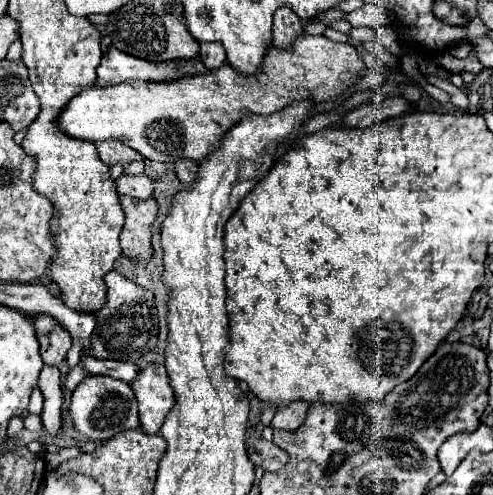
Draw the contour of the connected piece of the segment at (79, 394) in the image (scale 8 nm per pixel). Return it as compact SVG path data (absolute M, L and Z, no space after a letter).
M85 377L71 395L69 415L73 419L73 427L91 441L107 441L121 431L139 427L137 401L131 385L115 381L113 377Z

